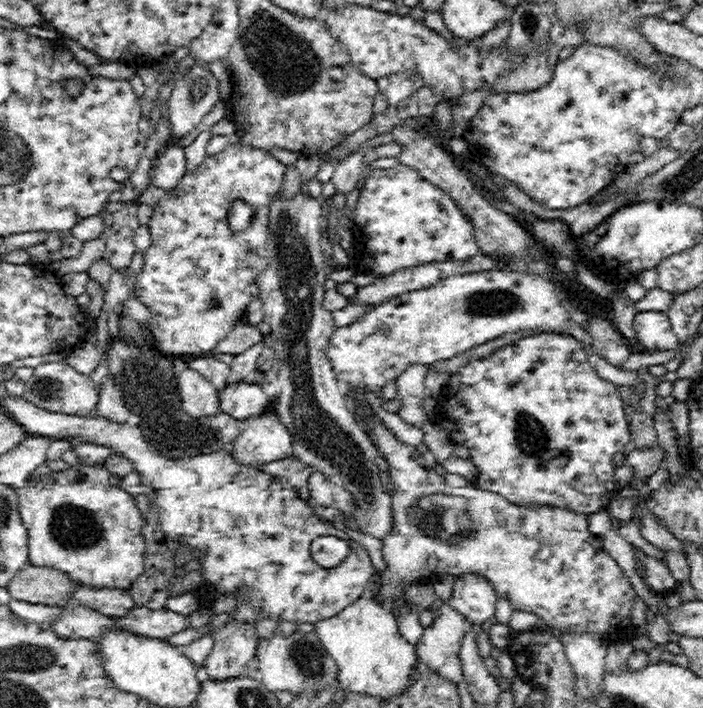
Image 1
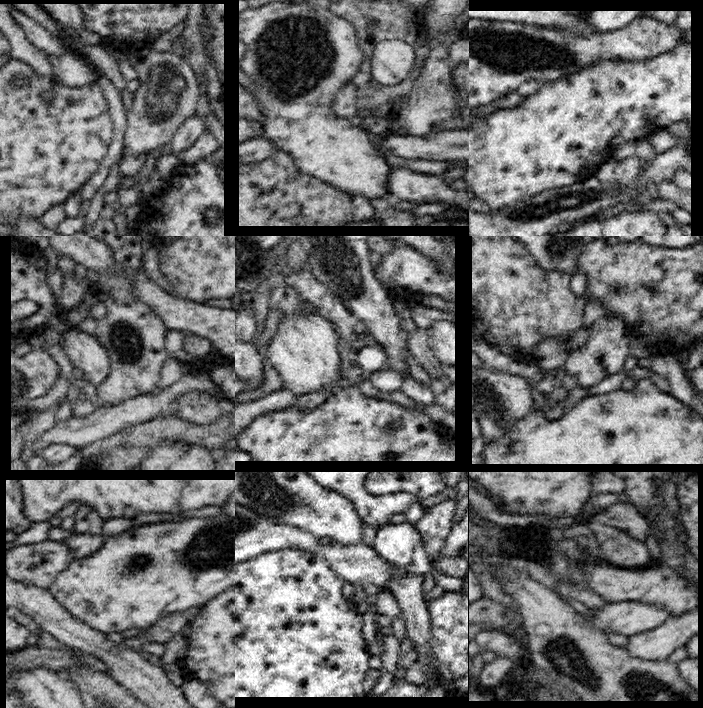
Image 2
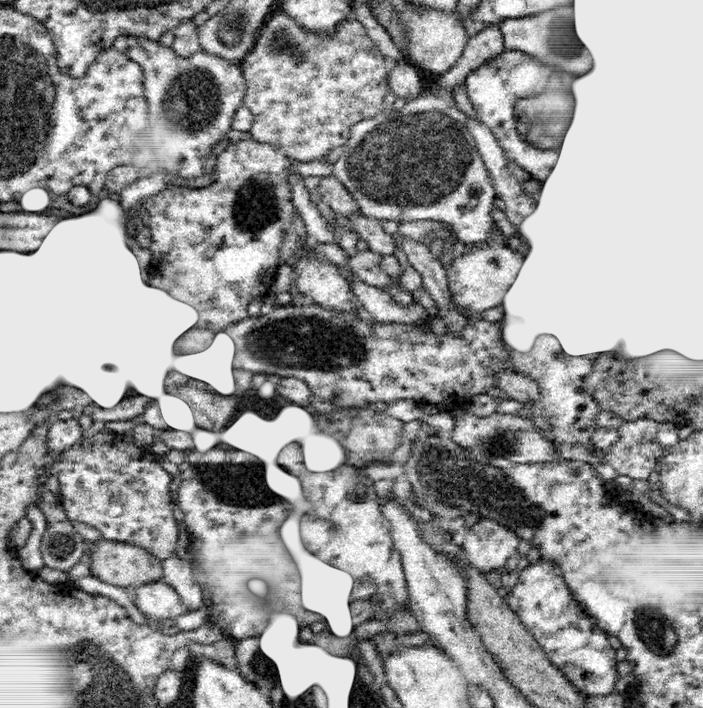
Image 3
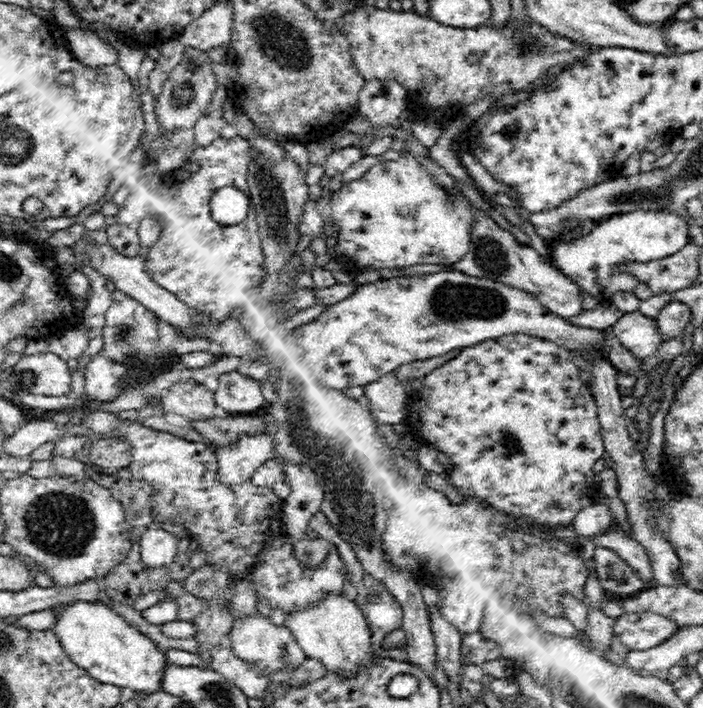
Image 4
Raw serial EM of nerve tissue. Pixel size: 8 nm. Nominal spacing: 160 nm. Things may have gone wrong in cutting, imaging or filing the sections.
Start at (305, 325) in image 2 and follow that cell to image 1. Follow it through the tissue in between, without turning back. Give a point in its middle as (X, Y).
(373, 659)

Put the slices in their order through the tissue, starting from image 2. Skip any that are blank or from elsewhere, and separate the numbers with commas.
2, 4, 1, 3

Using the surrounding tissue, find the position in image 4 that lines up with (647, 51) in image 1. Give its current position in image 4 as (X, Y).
(646, 60)

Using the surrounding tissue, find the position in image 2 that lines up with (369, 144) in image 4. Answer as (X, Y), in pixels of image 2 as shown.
(598, 372)

